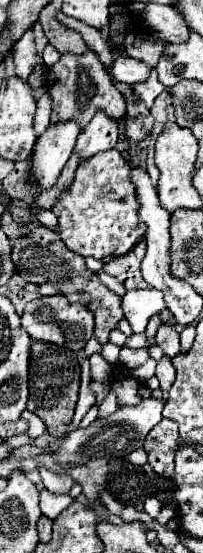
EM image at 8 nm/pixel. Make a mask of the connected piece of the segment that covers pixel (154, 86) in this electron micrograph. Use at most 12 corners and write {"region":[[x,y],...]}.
{"region":[[156,70],[150,72],[146,82],[132,86],[134,94],[144,104],[152,104],[164,90],[156,78]]}

